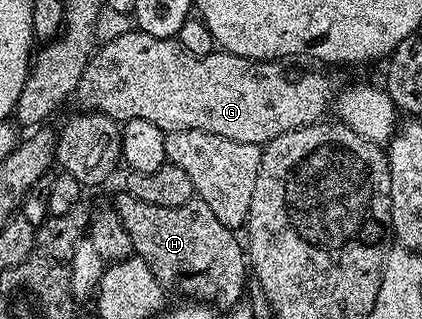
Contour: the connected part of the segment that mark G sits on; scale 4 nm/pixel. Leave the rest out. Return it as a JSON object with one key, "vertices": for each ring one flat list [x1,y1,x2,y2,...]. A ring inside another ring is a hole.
{"vertices":[[133,29,99,44,86,65,86,73,82,73,75,98,80,99,84,106,81,108,108,115,117,121,150,121,150,125,158,125,158,129,165,133,202,129,206,133,218,133,218,137,230,137,230,141,263,145,274,137,282,137,282,133,321,122,325,118,324,110,330,107,330,99,328,103,328,95,324,92,322,72,304,71,291,79,280,66,276,61,247,59,223,49,213,49,209,55,195,55,175,38,163,39]]}

